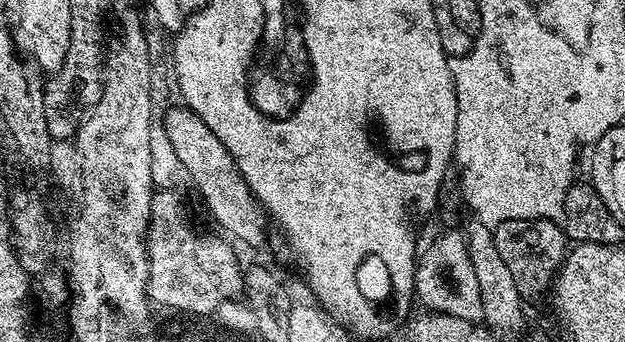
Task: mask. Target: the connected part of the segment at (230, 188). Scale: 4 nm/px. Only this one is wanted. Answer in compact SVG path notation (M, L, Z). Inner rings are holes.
M185 105L168 108L166 116L161 116L160 122L167 130L168 138L172 141L183 172L187 176L190 174L191 181L198 186L198 191L202 194L211 217L227 231L225 232L227 236L235 235L240 242L247 243L250 247L260 246L266 239L268 216L258 204L256 196L248 189L224 141L220 141L220 137L216 137L216 133L208 129L206 122Z

